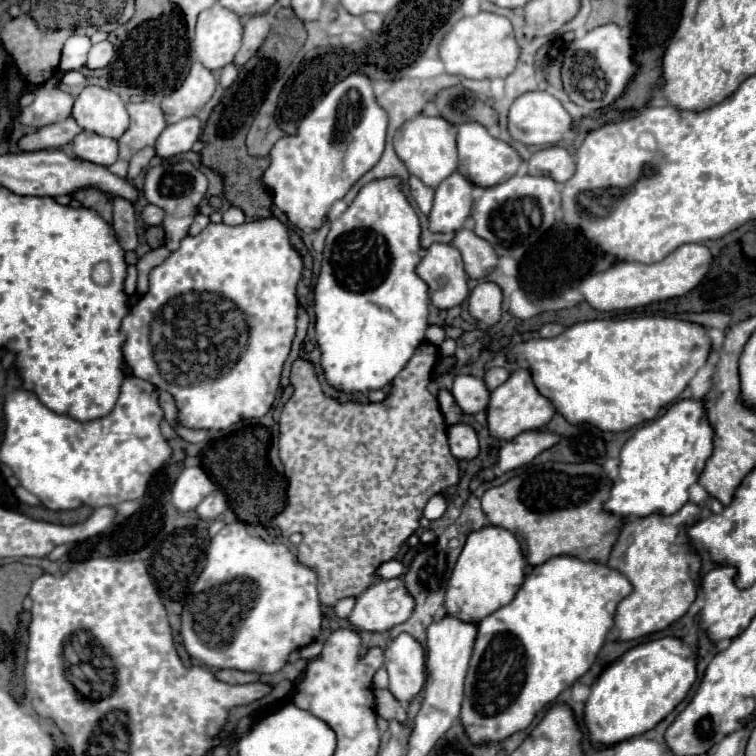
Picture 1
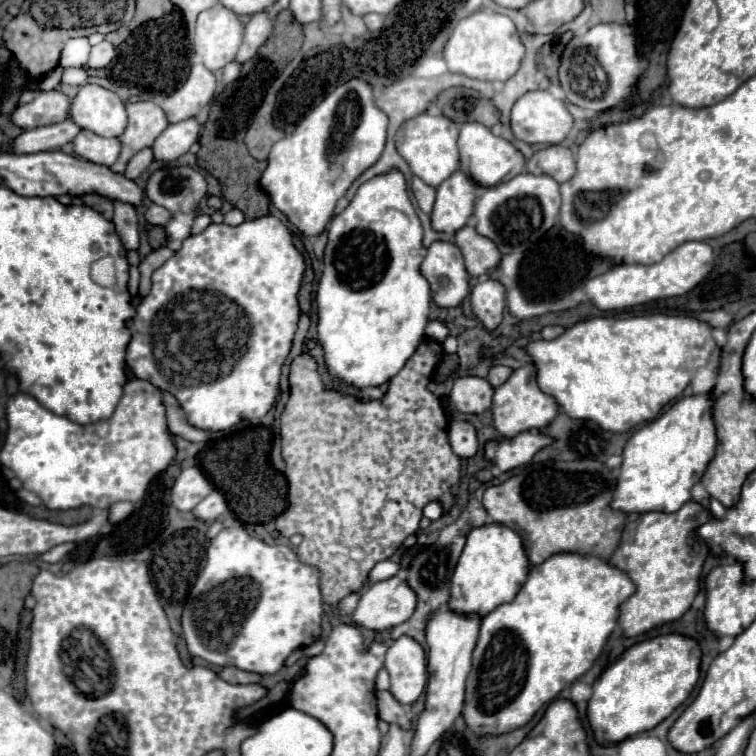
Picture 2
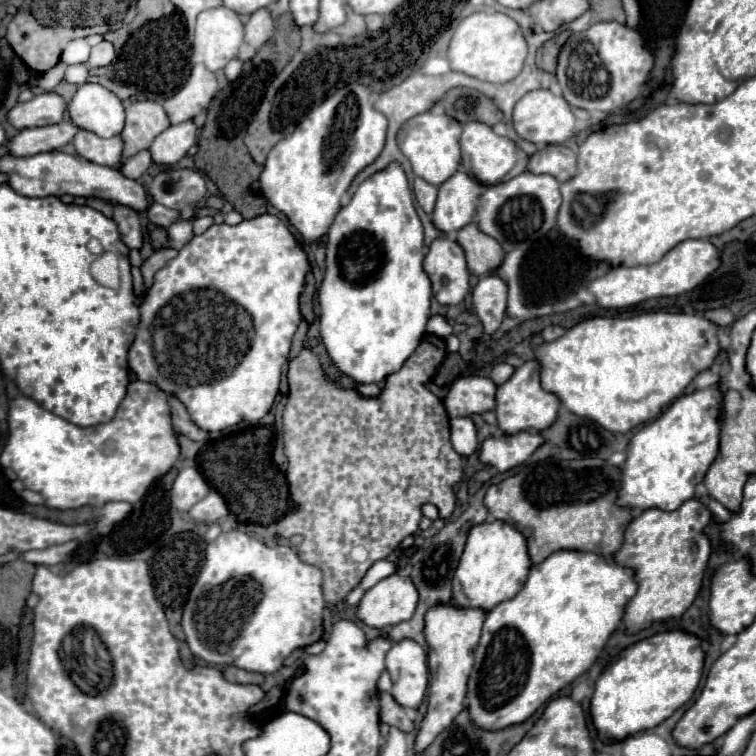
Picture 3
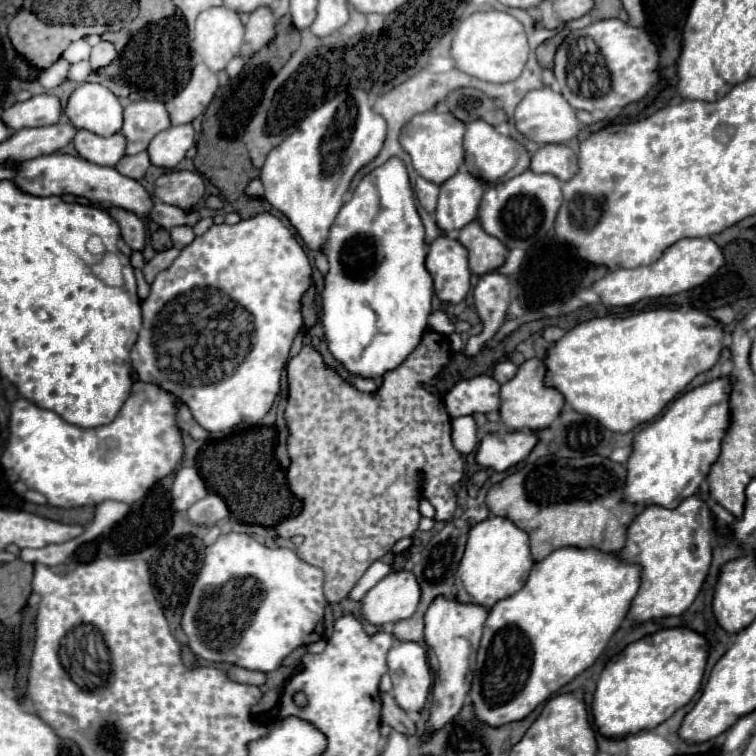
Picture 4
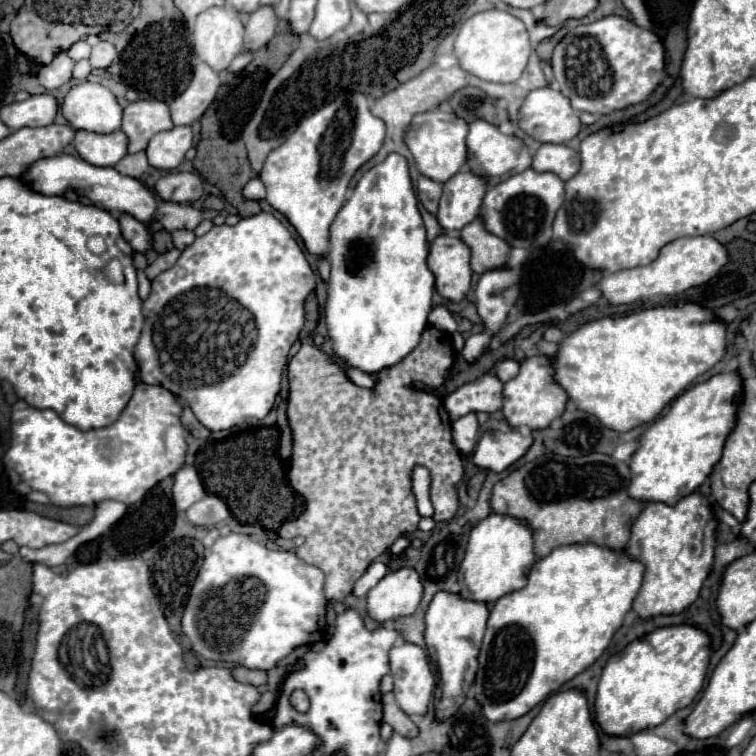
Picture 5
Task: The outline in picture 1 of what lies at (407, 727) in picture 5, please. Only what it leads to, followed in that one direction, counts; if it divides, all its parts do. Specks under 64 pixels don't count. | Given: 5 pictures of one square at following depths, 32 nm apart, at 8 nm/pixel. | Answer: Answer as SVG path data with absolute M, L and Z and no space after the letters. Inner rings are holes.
M374 690L376 698L376 712L386 720L406 722L406 708L400 700L396 700L390 690Z

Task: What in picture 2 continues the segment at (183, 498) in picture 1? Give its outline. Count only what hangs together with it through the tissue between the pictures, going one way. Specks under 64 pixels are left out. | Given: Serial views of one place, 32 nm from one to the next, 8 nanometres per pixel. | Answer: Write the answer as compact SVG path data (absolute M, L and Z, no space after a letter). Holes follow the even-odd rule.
M184 468L172 486L172 504L180 512L190 512L212 490L214 486L200 468Z

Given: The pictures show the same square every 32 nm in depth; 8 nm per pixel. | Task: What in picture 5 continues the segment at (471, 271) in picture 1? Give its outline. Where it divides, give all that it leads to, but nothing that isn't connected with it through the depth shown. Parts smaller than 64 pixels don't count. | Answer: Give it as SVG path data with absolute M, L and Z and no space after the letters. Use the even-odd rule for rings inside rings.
M476 218L472 224L464 226L460 230L462 242L470 248L470 268L476 274L502 268L508 262L510 248L500 240L498 236L492 236L490 232L484 232L484 224L480 224L480 218Z

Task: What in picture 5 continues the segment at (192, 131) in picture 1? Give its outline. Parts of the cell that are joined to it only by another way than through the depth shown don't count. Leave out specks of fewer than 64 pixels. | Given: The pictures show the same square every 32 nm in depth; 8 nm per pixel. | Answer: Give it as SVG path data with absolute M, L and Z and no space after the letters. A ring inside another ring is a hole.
M176 126L172 130L158 132L146 148L150 166L174 170L184 160L184 154L192 148L192 138L194 134L190 126Z

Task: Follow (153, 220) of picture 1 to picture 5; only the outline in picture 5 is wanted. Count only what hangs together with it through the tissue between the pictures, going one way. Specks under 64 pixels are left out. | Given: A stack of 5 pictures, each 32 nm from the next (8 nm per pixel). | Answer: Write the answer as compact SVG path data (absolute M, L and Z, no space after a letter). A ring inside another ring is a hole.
M158 200L154 220L160 222L168 232L176 228L194 230L202 222L202 212L194 206L182 206L182 204L168 204L164 200Z

